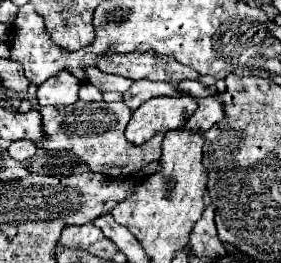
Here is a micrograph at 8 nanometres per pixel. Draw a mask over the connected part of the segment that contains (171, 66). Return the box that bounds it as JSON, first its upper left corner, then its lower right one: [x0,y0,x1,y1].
[97,52,199,84]

